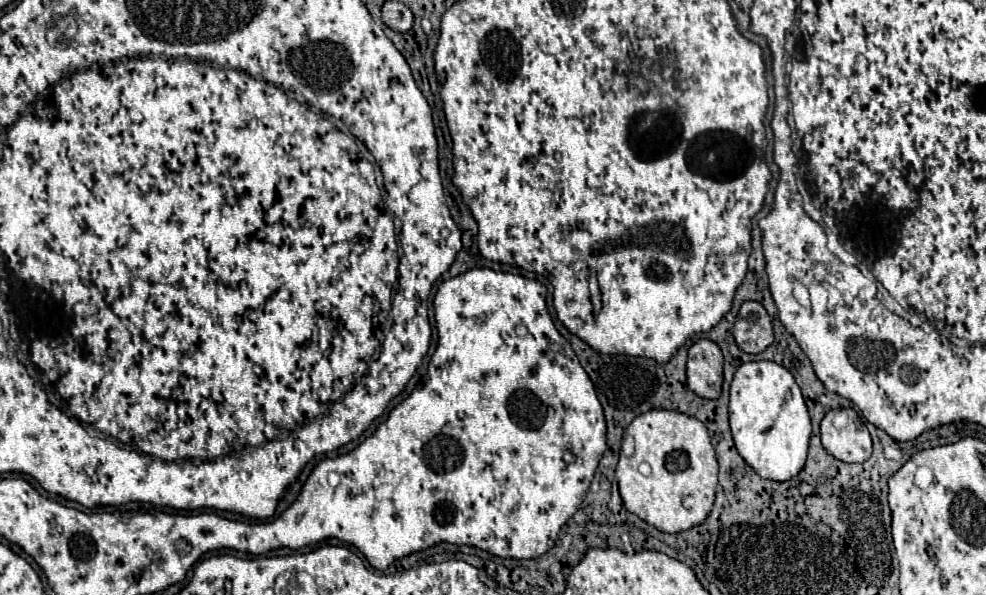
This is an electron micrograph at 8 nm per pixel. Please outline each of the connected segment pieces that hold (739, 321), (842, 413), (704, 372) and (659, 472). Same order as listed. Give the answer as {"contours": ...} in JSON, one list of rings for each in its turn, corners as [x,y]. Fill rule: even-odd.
{"contours":[[[[744,302],[734,324],[734,338],[740,350],[748,354],[760,354],[774,342],[772,320],[762,304]]],[[[852,408],[830,410],[822,420],[820,432],[826,452],[836,460],[846,464],[866,462],[872,454],[870,432]]],[[[698,340],[688,350],[688,388],[706,398],[716,400],[722,392],[722,352],[712,340]]],[[[650,410],[638,416],[626,432],[636,442],[634,456],[620,456],[616,466],[620,498],[626,510],[668,534],[702,524],[712,510],[718,486],[718,460],[706,426],[682,412]]]]}

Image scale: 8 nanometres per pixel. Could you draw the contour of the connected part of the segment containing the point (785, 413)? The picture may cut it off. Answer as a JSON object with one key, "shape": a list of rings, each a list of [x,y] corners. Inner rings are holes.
{"shape":[[[776,362],[742,364],[730,386],[730,430],[738,454],[762,478],[786,482],[804,468],[812,424],[794,376]]]}

